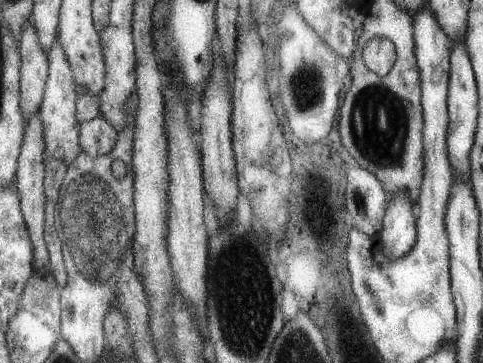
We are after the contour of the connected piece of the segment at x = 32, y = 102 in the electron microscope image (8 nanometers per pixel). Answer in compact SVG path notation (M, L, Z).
M30 20L23 24L18 40L18 52L21 54L22 116L28 118L35 114L42 102L42 93L48 74L48 61L45 50L39 45L36 29Z

